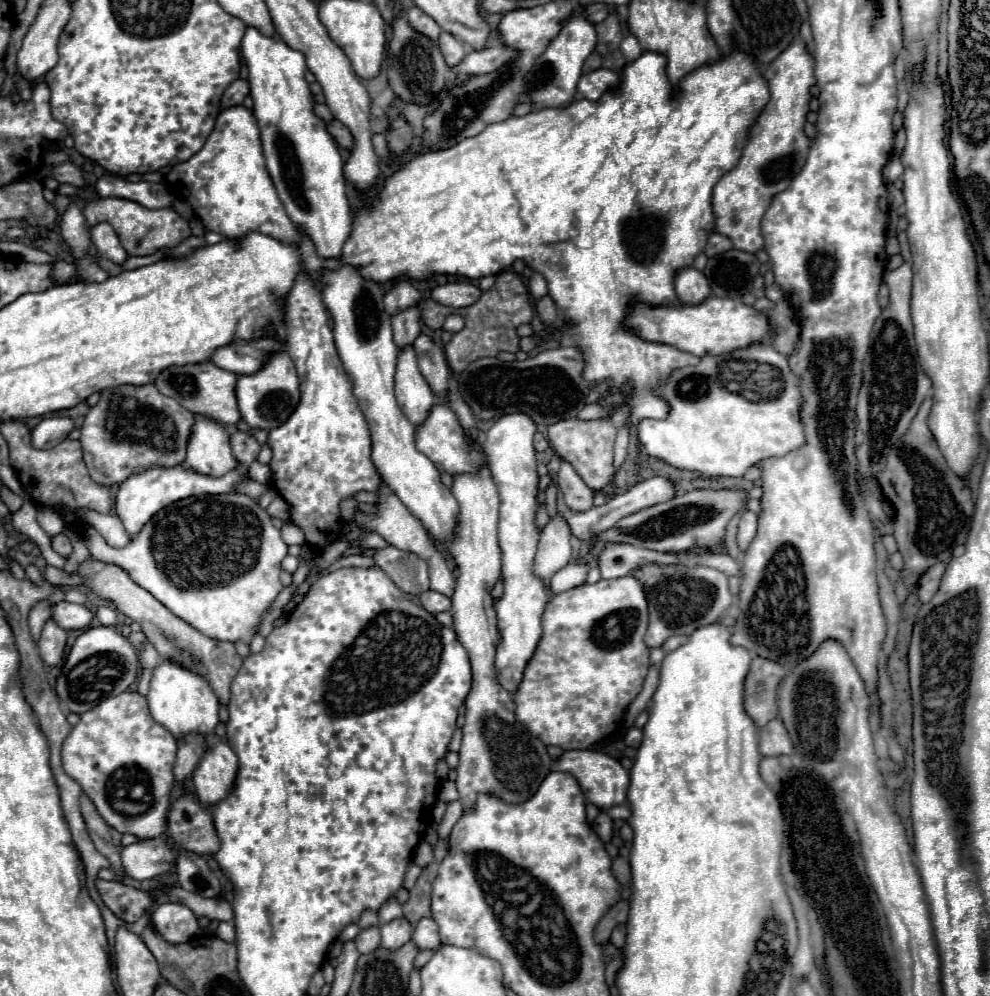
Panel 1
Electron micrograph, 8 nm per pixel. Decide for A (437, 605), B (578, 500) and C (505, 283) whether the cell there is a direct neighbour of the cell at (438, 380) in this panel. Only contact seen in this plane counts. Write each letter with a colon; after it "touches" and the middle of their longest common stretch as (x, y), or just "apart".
A: apart
B: apart
C: touches (447, 360)

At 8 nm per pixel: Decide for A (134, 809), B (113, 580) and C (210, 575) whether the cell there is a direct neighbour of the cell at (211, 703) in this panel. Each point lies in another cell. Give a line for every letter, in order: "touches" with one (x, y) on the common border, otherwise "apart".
A: touches (156, 720)
B: touches (196, 672)
C: apart

